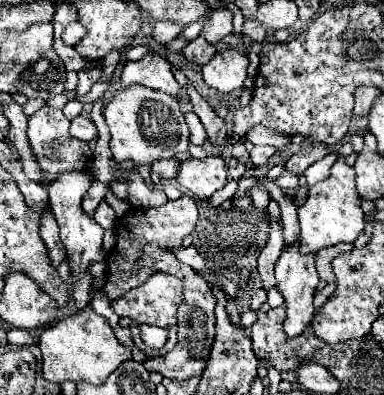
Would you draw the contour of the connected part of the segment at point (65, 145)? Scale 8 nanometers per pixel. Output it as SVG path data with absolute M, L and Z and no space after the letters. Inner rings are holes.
M43 106L29 118L29 128L27 136L33 148L33 154L37 158L37 164L41 166L43 172L47 174L59 174L59 172L83 172L87 170L87 162L91 158L91 148L87 142L77 140L69 134L69 120L65 114L57 108Z

